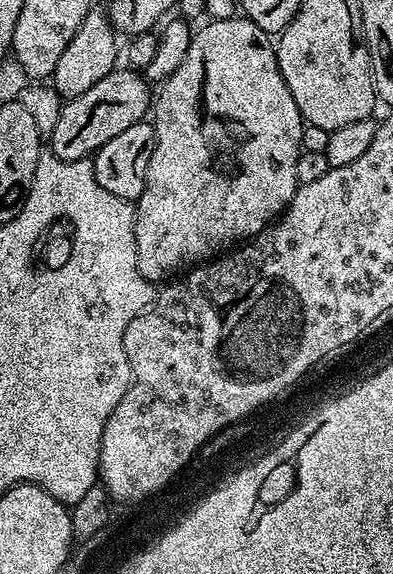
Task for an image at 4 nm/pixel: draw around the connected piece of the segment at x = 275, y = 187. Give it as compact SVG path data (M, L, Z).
M246 17L213 19L204 24L200 31L198 28L192 34L189 53L185 53L185 61L181 61L181 65L177 65L177 69L168 79L162 80L160 87L163 88L157 91L153 99L155 144L149 157L149 169L145 173L143 191L135 203L137 269L141 273L141 277L145 277L152 285L162 284L244 241L254 239L259 232L271 226L286 211L287 206L291 204L291 199L295 196L295 190L301 186L297 177L297 165L303 146L305 122L289 91L289 86L285 83L285 78L281 75L281 69L278 68L276 44L273 42L272 36Z

